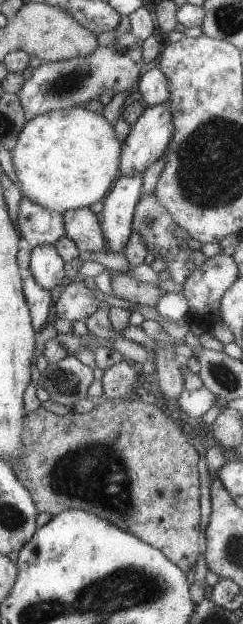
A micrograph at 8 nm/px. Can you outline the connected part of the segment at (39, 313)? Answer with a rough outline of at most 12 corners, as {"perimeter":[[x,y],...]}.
{"perimeter":[[24,272],[24,296],[32,326],[43,329],[49,317],[51,292]]}

